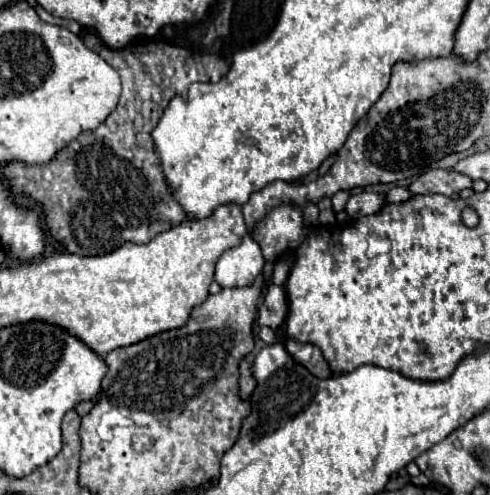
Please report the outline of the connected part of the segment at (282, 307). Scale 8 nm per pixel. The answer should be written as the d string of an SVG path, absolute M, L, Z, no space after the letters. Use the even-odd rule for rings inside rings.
M269 284L263 306L259 308L259 324L277 330L287 318L287 298L281 286Z

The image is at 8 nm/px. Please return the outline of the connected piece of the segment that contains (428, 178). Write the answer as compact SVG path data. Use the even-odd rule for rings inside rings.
M429 170L421 174L411 186L411 194L445 194L457 196L461 190L471 188L471 180L455 170Z

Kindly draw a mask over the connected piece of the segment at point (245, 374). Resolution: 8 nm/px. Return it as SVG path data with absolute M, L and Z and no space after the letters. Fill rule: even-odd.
M241 360L241 362L239 362L239 372L241 372L241 376L239 376L239 396L241 396L243 400L247 400L247 398L251 396L251 392L255 390L257 382L255 382L255 378L251 376L251 364L249 364L247 360Z

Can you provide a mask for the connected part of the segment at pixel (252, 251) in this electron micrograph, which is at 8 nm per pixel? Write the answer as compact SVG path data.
M247 234L239 246L223 252L215 268L215 280L221 288L251 286L261 274L263 264L265 260L259 244Z

